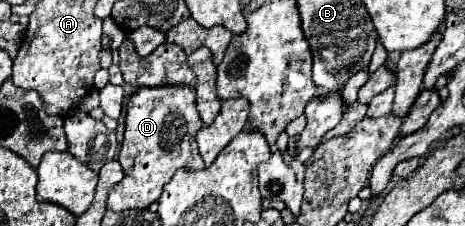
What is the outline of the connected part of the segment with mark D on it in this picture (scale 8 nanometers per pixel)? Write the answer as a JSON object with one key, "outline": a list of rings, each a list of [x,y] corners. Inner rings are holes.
{"outline":[[[142,87],[130,95],[126,105],[124,141],[118,153],[124,179],[108,191],[108,209],[148,209],[162,195],[162,187],[178,169],[200,171],[204,161],[194,139],[202,125],[196,109],[196,91],[192,87]]]}

